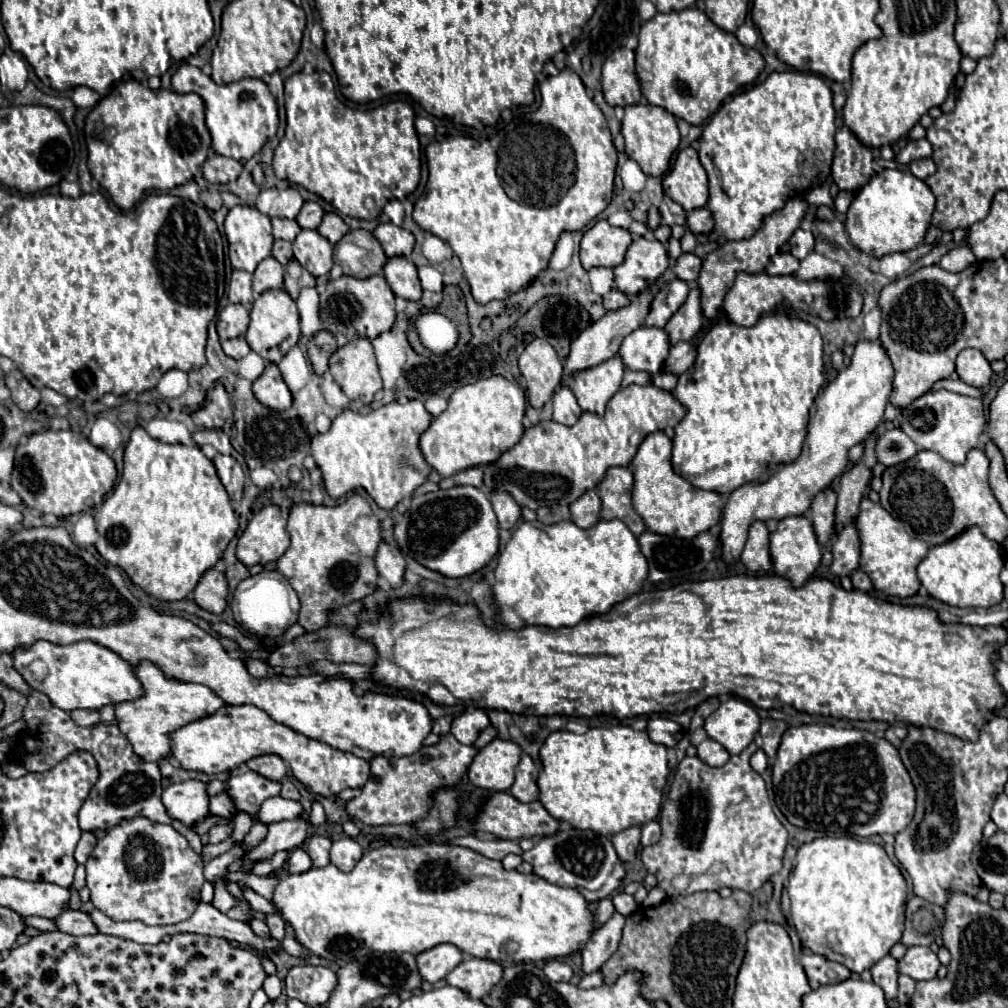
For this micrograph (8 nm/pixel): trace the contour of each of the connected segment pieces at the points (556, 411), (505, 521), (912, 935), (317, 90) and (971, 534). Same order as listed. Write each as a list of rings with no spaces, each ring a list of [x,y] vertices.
[[[562,385],[554,393],[552,403],[554,403],[554,407],[552,407],[552,419],[556,423],[562,423],[562,425],[572,427],[580,419],[580,415],[582,415],[582,409],[578,407],[576,397],[572,395],[572,391],[570,391],[568,385]]]
[[[496,489],[496,491],[492,491],[490,501],[492,501],[492,507],[496,511],[500,527],[514,529],[514,525],[520,519],[520,505],[512,499],[512,495],[508,491],[498,491]]]
[[[910,895],[906,903],[906,929],[902,935],[902,943],[906,947],[932,945],[936,941],[936,931],[940,929],[942,921],[942,907],[936,907],[922,897]]]
[[[314,71],[312,75],[294,73],[284,83],[286,95],[286,135],[276,147],[276,177],[296,183],[320,195],[340,215],[352,219],[376,219],[390,199],[406,199],[420,181],[420,143],[414,129],[414,109],[408,103],[392,101],[370,111],[356,111],[336,97],[332,77]]]
[[[968,527],[956,539],[936,545],[928,551],[926,559],[918,565],[918,579],[926,591],[948,605],[956,607],[994,607],[1002,601],[1000,571],[1004,569],[1004,549],[1000,543],[990,541],[978,527]]]

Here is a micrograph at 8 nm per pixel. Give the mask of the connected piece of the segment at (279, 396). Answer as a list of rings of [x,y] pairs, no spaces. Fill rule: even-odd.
[[[274,363],[266,365],[264,373],[254,381],[252,391],[260,403],[274,411],[284,411],[292,407],[292,393],[280,375],[280,369]]]

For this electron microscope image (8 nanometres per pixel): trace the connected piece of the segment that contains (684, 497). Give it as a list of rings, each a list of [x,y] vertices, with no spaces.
[[[662,431],[648,435],[640,443],[638,453],[632,461],[632,473],[634,473],[632,505],[652,533],[678,539],[692,539],[698,533],[704,533],[712,525],[720,523],[724,501],[718,493],[692,487],[684,477],[676,475],[670,457],[672,457],[672,441]]]

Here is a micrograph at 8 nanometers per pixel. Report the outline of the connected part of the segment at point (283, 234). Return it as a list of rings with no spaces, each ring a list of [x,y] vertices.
[[[274,217],[272,219],[272,227],[274,227],[274,231],[272,231],[274,239],[284,239],[284,241],[290,241],[290,243],[300,233],[300,225],[296,221],[290,221],[290,219],[278,219],[278,217]]]

